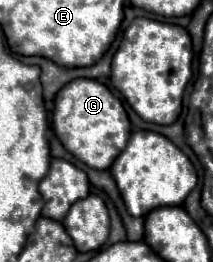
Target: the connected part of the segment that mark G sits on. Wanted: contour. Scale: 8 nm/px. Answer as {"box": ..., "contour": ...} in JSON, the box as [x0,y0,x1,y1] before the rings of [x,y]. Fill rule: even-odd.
{"box":[52,78,130,170],"contour":[[[76,78],[56,94],[52,128],[68,152],[96,170],[108,170],[130,136],[130,120],[122,102],[104,84],[90,78]]]}

